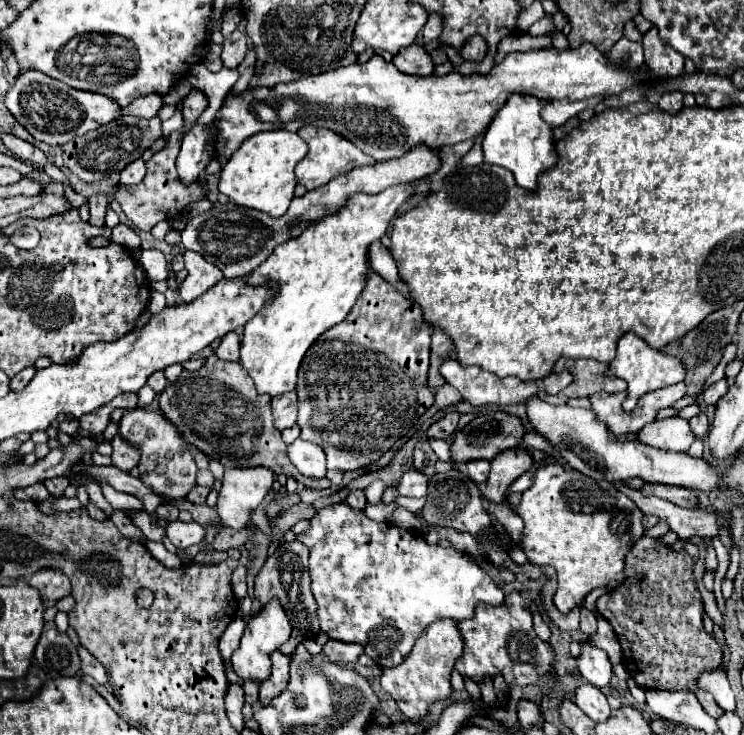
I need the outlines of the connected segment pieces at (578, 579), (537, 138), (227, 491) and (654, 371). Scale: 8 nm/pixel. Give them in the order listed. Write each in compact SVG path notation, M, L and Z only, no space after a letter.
M544 464L538 468L534 484L522 494L522 502L516 514L526 524L522 536L522 550L526 552L528 560L538 566L550 564L558 572L558 590L554 594L554 604L562 614L568 614L572 608L580 606L582 600L594 588L608 588L608 592L620 588L626 580L624 576L626 552L634 546L638 538L642 538L646 530L642 526L644 514L640 512L640 508L626 494L616 490L614 484L606 480L598 482L590 476L578 474L576 470L564 470L558 464Z
M514 94L508 98L508 102L496 112L492 124L486 130L482 148L484 148L484 160L490 164L498 164L508 168L516 184L524 190L536 190L538 176L552 168L558 160L558 154L554 150L554 136L552 128L542 120L540 110L544 108L546 100L526 96L526 94Z
M266 468L248 470L226 470L222 490L218 494L218 516L224 526L242 530L250 524L252 512L272 490L274 474Z
M628 332L618 340L618 352L616 358L610 362L610 368L606 372L608 376L616 376L628 382L628 396L624 400L624 410L630 412L634 410L634 406L638 404L638 398L642 398L642 394L664 388L664 386L672 386L678 382L684 382L686 378L686 368L682 364L680 358L664 354L656 348L646 346L646 342L642 342L642 338L638 338L636 334Z

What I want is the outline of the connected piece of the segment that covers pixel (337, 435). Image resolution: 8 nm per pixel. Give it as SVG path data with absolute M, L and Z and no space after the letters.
M370 272L354 310L344 322L330 328L302 360L298 370L298 426L300 438L318 444L328 456L328 468L360 470L368 468L402 438L416 420L434 404L434 394L426 384L430 364L430 334L432 328L424 322L418 304L410 302L384 278Z

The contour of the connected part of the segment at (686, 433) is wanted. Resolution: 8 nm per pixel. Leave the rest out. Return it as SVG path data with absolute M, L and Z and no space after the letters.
M684 418L654 420L646 424L636 434L636 438L646 446L660 448L660 450L676 450L676 452L686 452L694 442L694 434L688 426L688 420Z

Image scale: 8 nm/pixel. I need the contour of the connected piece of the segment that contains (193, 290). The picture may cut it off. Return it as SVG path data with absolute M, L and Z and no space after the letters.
M186 251L183 254L183 259L188 276L184 278L182 286L178 286L178 292L184 302L192 302L194 298L198 298L198 294L206 292L218 280L222 280L222 272L214 264L206 262L202 255Z

